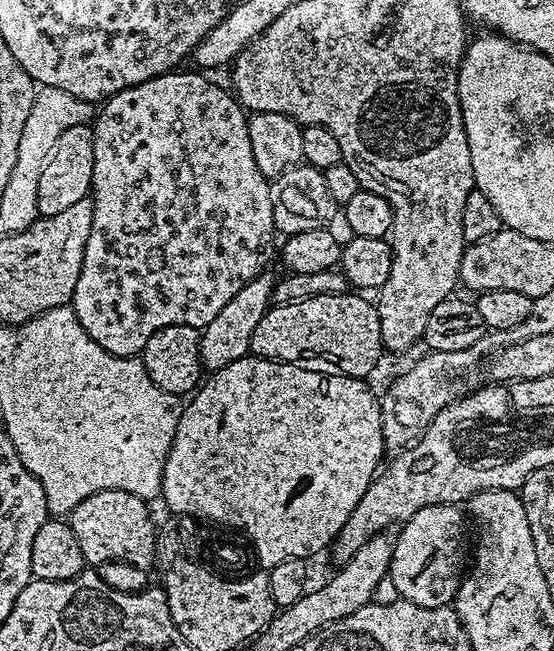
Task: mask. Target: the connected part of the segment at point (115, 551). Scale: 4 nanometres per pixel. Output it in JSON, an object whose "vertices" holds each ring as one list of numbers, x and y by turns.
{"vertices":[[108,486,105,489,105,492,93,491,85,500,83,497,70,513,70,527,76,533,80,547,84,549,85,553,91,555,93,552,96,556,125,556,130,563,137,564,140,568,150,567,152,555,156,552,156,532,152,529,152,516,148,513,149,501,123,488]]}

